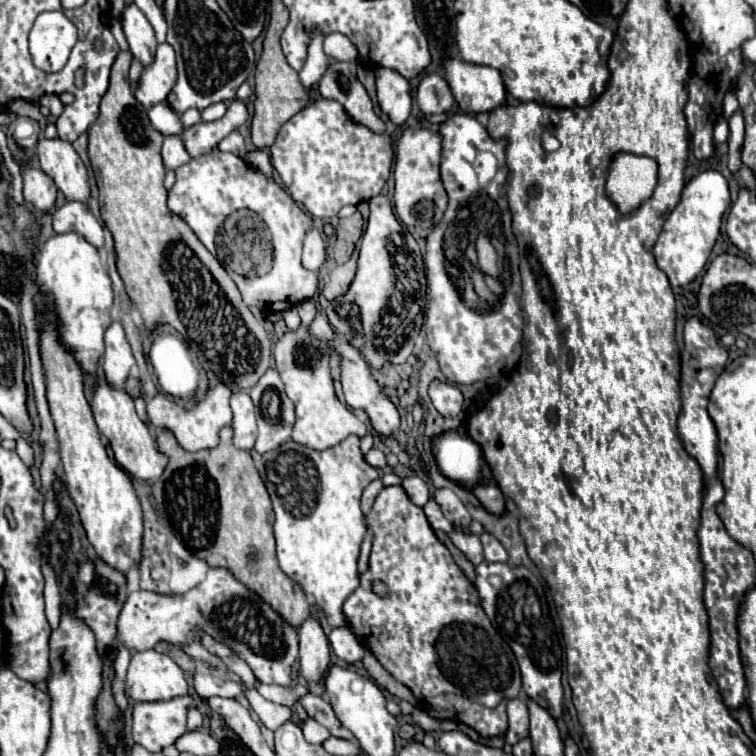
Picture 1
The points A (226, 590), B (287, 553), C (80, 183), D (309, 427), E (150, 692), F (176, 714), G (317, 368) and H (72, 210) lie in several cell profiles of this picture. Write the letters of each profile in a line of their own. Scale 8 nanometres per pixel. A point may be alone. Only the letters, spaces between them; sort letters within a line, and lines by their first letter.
A
B
C
D G
E
F
H

